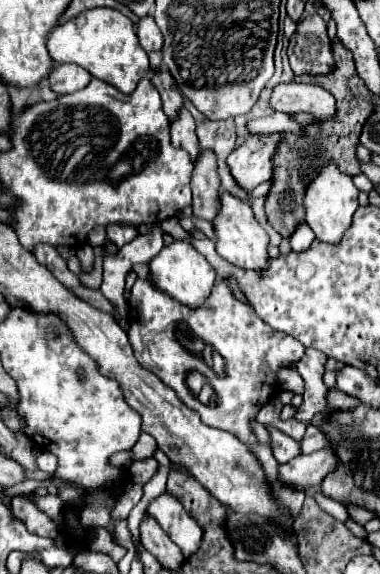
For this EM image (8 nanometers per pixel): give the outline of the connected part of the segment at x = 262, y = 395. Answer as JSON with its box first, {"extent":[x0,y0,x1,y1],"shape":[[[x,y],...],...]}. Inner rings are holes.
{"extent":[128,279,306,443],"shape":[[[136,279],[128,305],[128,337],[140,365],[174,389],[190,409],[200,413],[206,425],[230,431],[244,443],[254,443],[256,437],[250,429],[250,421],[256,417],[258,409],[278,393],[276,371],[302,359],[306,347],[294,337],[268,327],[248,305],[234,299],[224,281],[218,281],[208,301],[192,311],[158,291],[148,279]],[[214,351],[224,357],[224,371],[220,375],[212,369]],[[192,371],[208,379],[216,395],[216,405],[200,403],[188,389],[186,377]]]}

